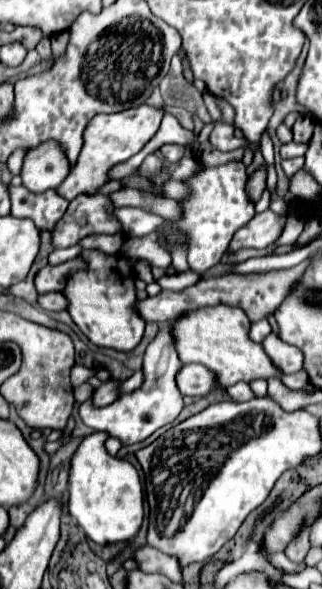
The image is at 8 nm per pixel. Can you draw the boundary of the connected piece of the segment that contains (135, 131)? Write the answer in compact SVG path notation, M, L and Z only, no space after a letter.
M147 104L117 114L99 114L97 118L93 118L93 122L89 122L83 134L83 150L75 166L71 168L69 176L65 178L65 182L57 186L57 194L61 194L69 202L81 194L97 194L101 186L105 186L111 180L109 170L121 162L127 162L137 152L141 152L141 148L155 136L161 118L163 118L163 110Z

